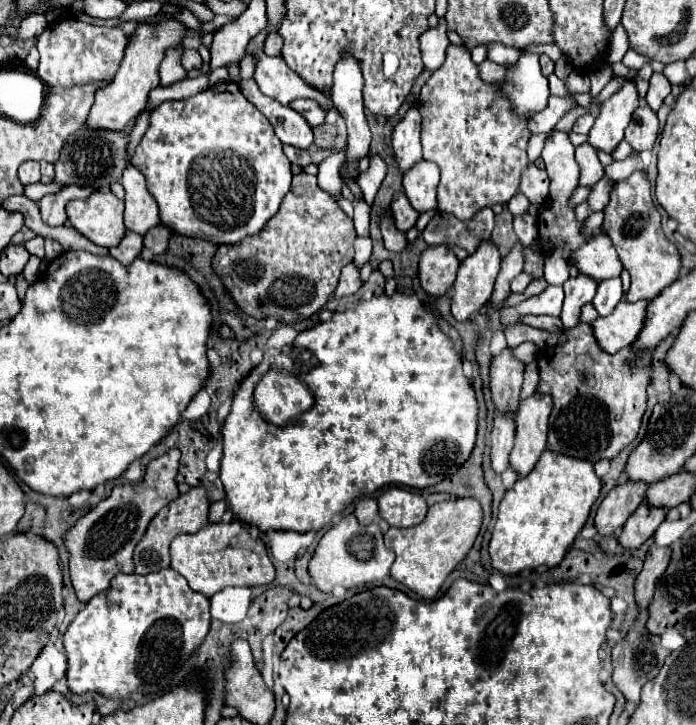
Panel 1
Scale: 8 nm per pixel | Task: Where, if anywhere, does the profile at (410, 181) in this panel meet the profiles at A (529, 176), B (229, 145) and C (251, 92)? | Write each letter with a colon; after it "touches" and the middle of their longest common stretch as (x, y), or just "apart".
A: apart
B: apart
C: apart

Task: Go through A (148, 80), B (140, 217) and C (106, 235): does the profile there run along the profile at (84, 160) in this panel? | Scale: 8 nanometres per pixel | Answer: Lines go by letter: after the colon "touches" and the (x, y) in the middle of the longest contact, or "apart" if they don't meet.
A: touches (103, 128)
B: touches (123, 172)
C: touches (101, 190)

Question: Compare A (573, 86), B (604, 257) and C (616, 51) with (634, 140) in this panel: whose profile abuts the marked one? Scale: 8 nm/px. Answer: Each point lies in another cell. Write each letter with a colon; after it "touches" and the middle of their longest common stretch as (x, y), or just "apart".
A: apart
B: apart
C: apart

